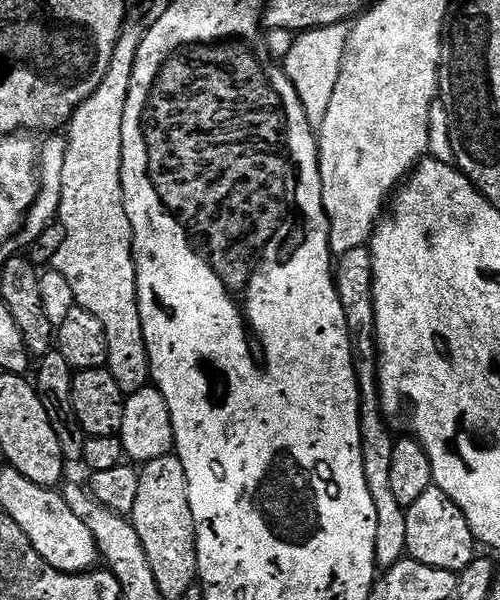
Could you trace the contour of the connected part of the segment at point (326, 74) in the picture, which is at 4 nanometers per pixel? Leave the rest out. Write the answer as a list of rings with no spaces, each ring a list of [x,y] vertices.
[[[346,23],[330,27],[305,30],[299,34],[290,49],[289,55],[282,61],[282,68],[294,86],[299,101],[306,111],[307,119],[314,127],[322,123],[334,95],[338,75],[341,74],[341,63],[348,43],[350,29]]]

